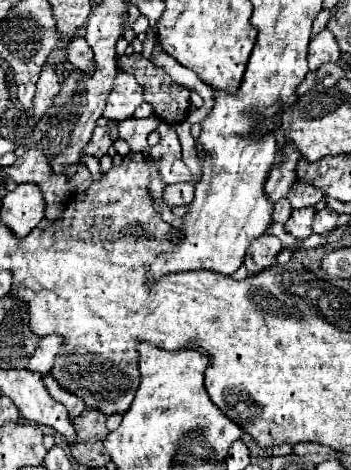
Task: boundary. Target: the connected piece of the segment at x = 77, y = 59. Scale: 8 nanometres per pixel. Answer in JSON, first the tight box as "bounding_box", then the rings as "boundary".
{"bounding_box":[67,36,95,76],"boundary":[[[77,36],[77,38],[73,38],[73,40],[69,42],[69,46],[67,46],[67,60],[69,60],[75,68],[79,68],[79,70],[83,70],[85,74],[93,76],[93,72],[95,72],[93,50],[89,48],[89,44],[87,44],[87,40],[85,40],[83,36]]]}

